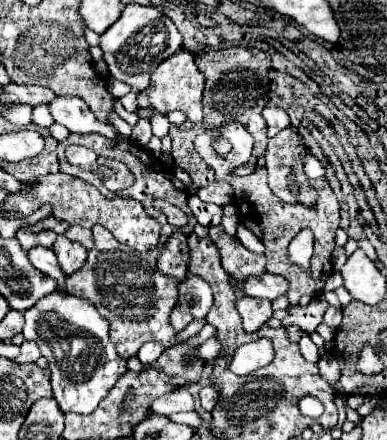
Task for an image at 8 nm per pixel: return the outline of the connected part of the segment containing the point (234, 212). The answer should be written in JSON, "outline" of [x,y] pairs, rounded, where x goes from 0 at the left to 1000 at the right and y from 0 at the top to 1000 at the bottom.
{"outline":[[[589,461],[589,466],[579,470],[579,498],[574,498],[568,511],[579,516],[579,525],[584,525],[589,534],[610,534],[615,507],[620,507],[620,498],[615,498],[615,475],[610,475],[605,461]]]}

